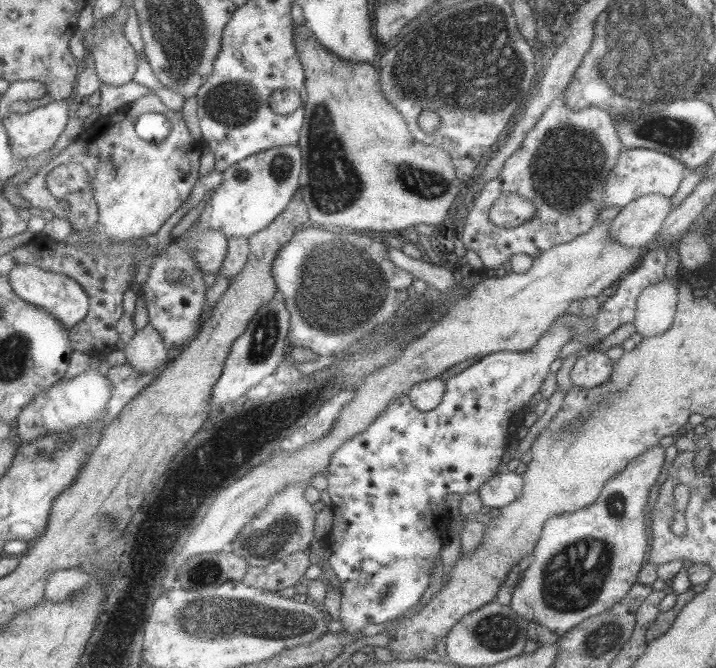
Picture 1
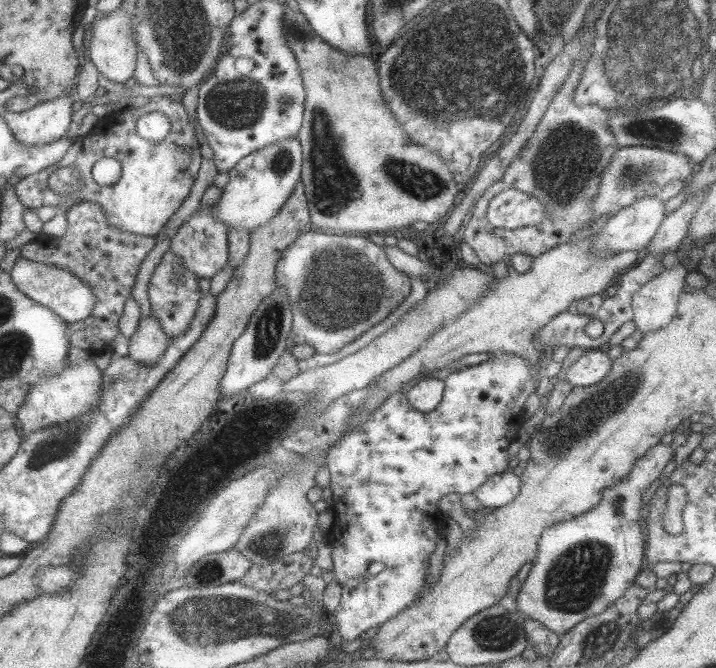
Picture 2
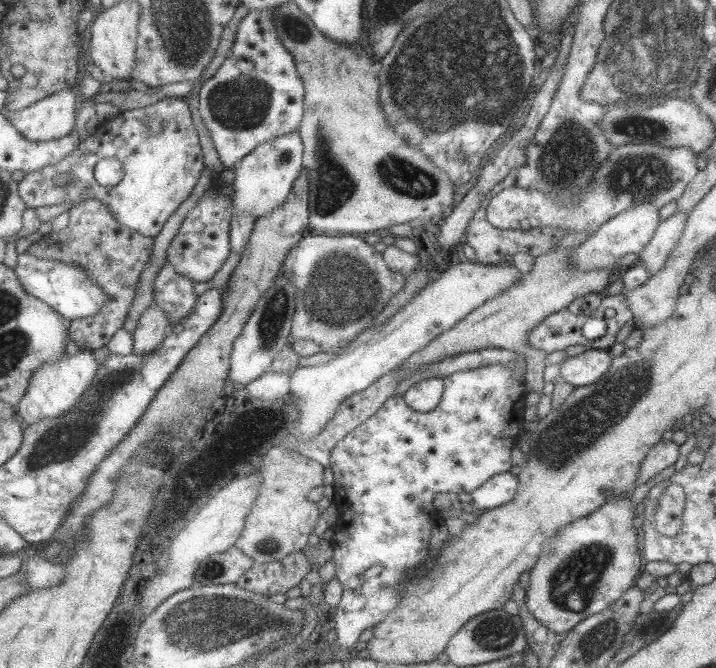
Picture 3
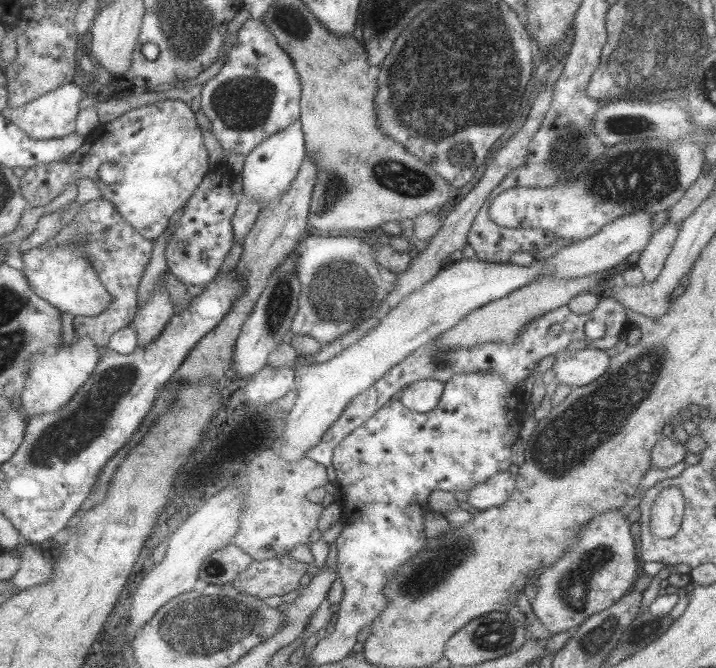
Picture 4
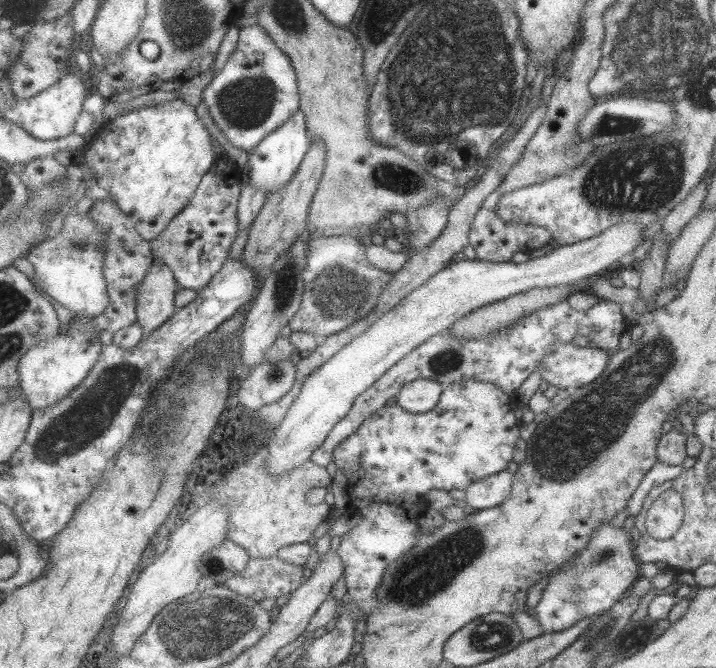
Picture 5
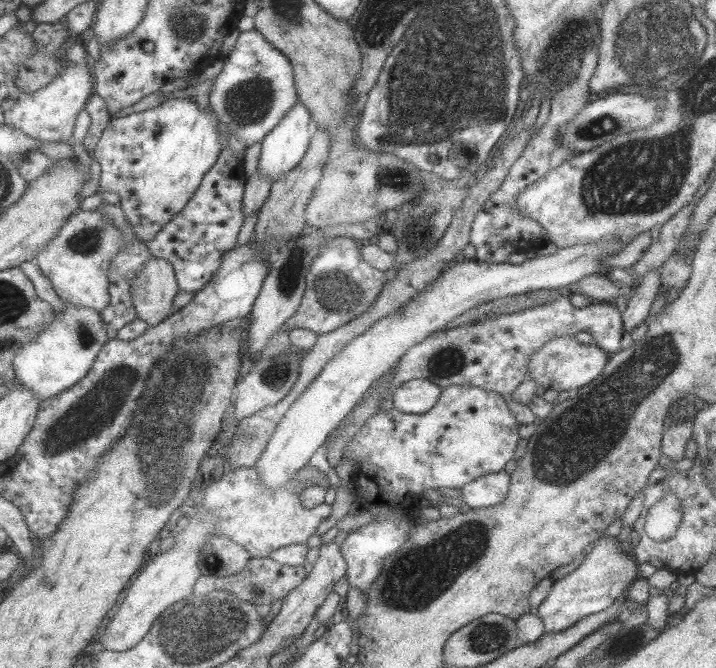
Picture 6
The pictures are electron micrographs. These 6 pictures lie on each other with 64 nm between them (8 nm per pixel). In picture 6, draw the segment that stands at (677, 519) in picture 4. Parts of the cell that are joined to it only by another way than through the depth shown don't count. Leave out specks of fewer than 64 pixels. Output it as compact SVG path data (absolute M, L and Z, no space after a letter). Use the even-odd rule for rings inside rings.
M674 494L663 496L649 508L645 520L647 535L656 542L666 542L680 529L683 512Z

